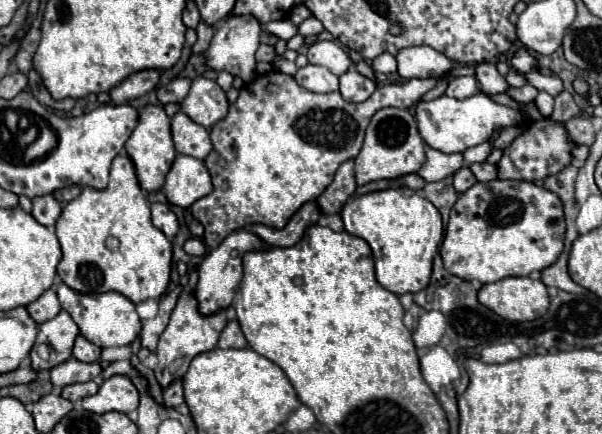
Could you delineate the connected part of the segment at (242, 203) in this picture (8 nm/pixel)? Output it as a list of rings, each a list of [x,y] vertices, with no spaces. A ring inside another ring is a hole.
[[[271,70],[269,74],[261,74],[253,82],[245,84],[239,92],[239,98],[231,104],[227,118],[223,118],[211,128],[213,150],[205,158],[205,164],[211,172],[215,190],[191,206],[193,216],[205,228],[205,236],[203,236],[205,244],[209,248],[217,248],[233,230],[249,228],[253,224],[283,228],[305,202],[317,200],[323,194],[323,190],[331,184],[333,174],[337,172],[341,162],[355,158],[359,154],[363,146],[365,128],[377,110],[385,106],[411,108],[415,102],[421,100],[425,92],[429,92],[435,86],[435,82],[437,78],[425,78],[425,80],[415,78],[401,84],[377,86],[373,96],[361,104],[343,100],[339,92],[313,94],[301,88],[293,76],[287,76],[277,70]]]

